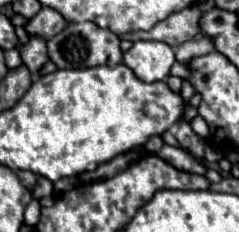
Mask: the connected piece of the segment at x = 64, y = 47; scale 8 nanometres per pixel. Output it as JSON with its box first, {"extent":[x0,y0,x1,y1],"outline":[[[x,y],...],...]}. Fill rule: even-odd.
{"extent":[48,21,122,69],"outline":[[[90,21],[66,25],[62,33],[54,35],[48,41],[48,55],[60,69],[84,69],[84,67],[96,67],[96,65],[116,67],[122,63],[120,39],[112,31],[102,29]]]}

